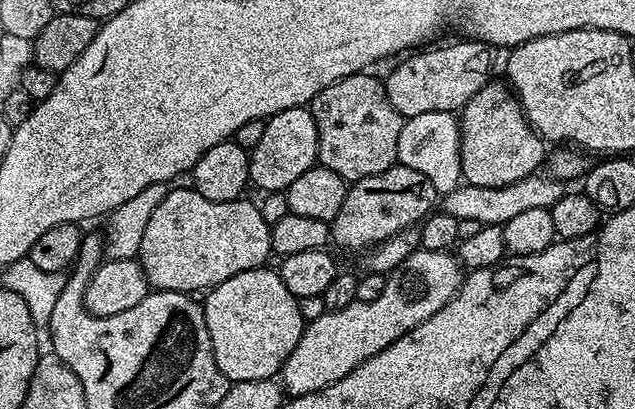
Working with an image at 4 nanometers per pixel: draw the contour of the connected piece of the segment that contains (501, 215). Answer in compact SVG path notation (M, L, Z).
M536 173L521 181L513 181L500 187L482 187L467 183L442 196L441 211L457 219L477 221L480 225L498 227L517 217L517 213L526 213L529 209L549 209L561 201L565 194L565 183L562 179L552 179L550 174Z

